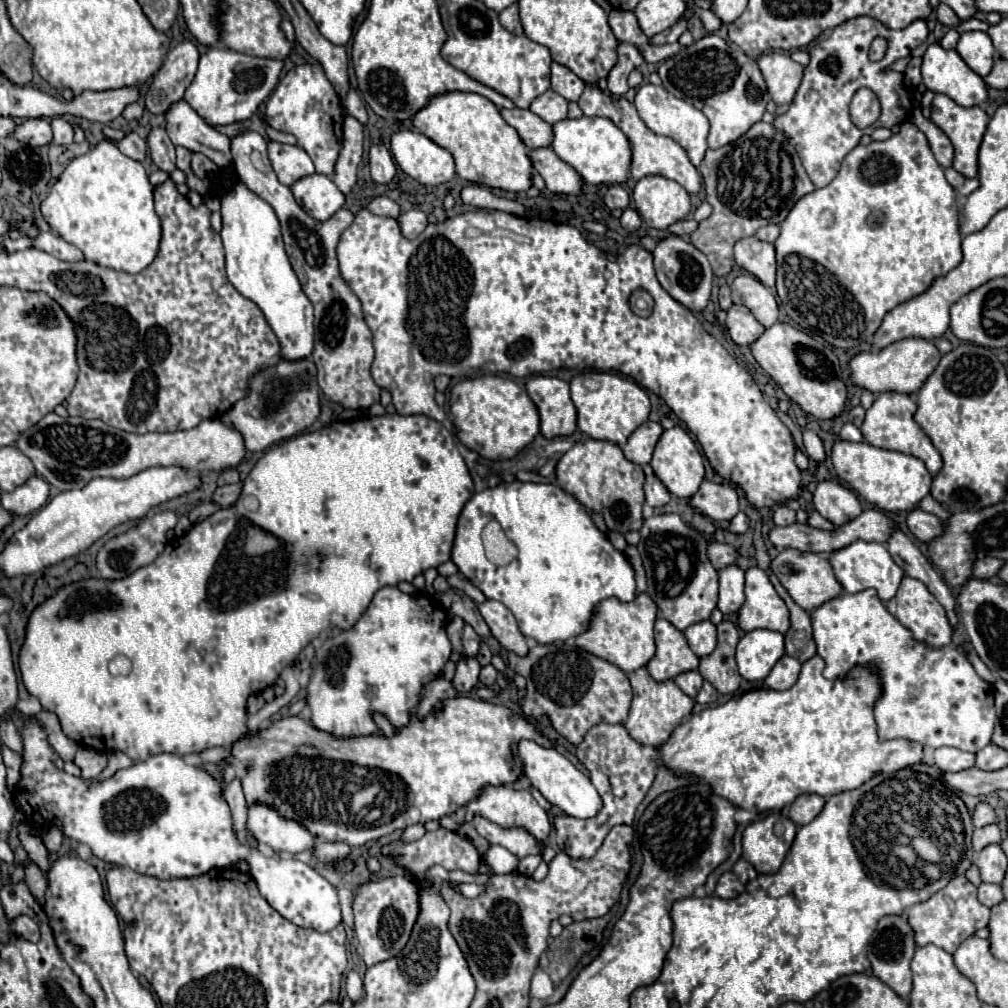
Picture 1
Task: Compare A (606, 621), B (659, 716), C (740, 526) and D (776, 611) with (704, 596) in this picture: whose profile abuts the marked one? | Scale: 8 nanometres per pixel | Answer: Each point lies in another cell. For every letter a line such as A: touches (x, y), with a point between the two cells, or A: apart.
A: touches (653, 601)
B: apart
C: apart
D: apart

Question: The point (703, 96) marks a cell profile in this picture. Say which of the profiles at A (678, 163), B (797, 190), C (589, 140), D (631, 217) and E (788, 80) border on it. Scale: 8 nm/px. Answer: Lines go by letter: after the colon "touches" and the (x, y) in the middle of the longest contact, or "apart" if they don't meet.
A: apart
B: touches (737, 137)
C: apart
D: apart
E: touches (764, 79)

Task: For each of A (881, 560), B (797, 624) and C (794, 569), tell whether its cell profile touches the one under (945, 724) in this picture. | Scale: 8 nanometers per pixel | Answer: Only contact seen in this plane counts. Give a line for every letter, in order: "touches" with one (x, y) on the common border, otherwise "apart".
A: touches (865, 589)
B: touches (812, 633)
C: touches (827, 601)

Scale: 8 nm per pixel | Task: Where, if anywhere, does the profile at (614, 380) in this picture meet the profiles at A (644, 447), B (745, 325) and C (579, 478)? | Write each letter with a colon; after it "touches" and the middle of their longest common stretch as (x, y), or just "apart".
A: touches (632, 432)
B: apart
C: touches (605, 440)

